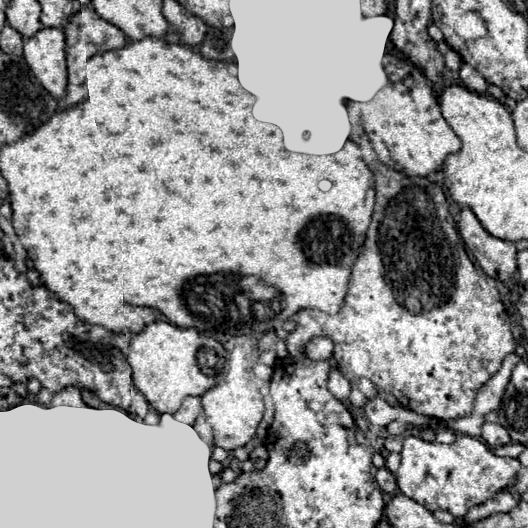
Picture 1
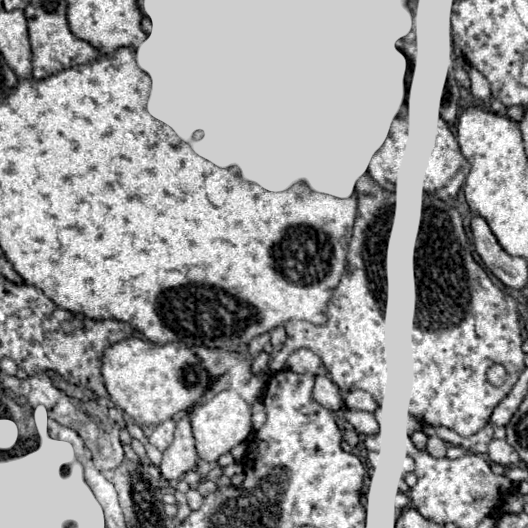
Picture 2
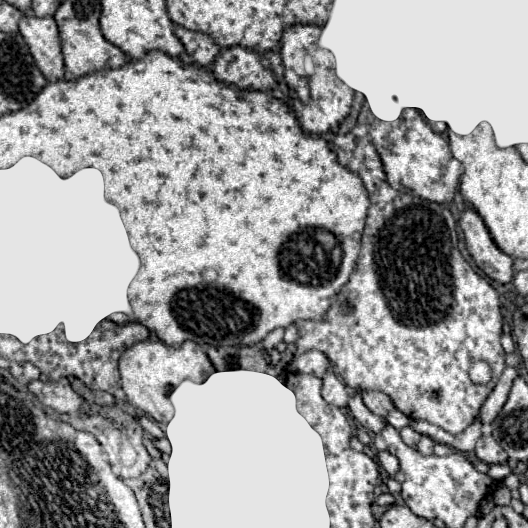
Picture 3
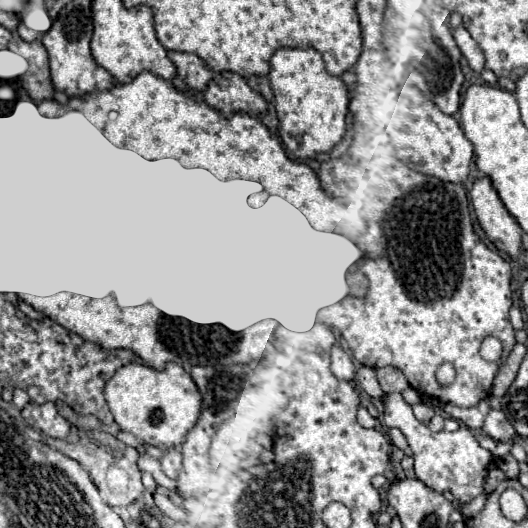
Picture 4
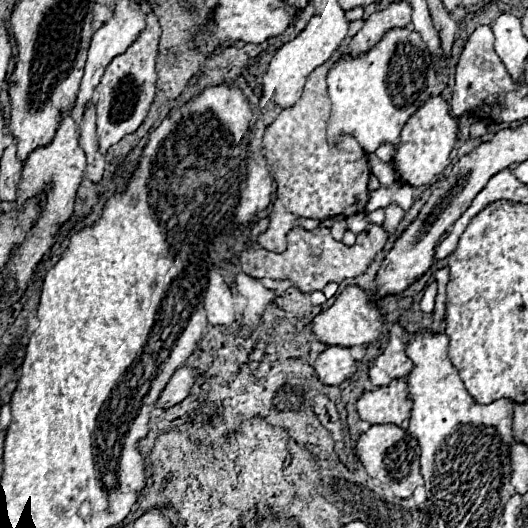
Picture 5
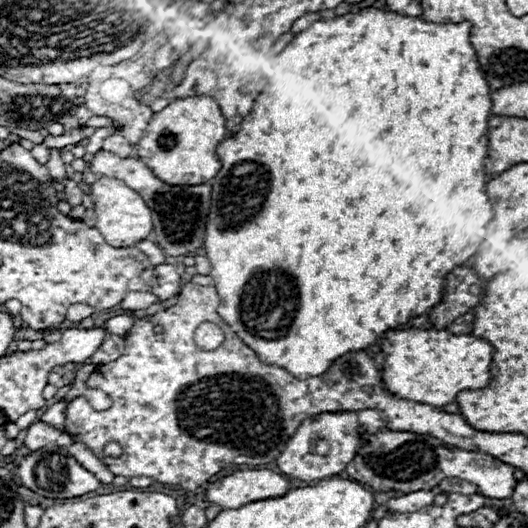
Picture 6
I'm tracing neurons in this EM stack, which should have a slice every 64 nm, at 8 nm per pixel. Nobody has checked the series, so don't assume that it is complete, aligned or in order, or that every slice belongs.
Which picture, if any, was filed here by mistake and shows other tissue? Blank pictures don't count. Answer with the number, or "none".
5

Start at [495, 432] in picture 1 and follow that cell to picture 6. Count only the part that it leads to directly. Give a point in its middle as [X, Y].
[40, 434]

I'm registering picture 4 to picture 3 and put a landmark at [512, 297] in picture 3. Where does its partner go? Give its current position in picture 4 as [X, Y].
[523, 274]

